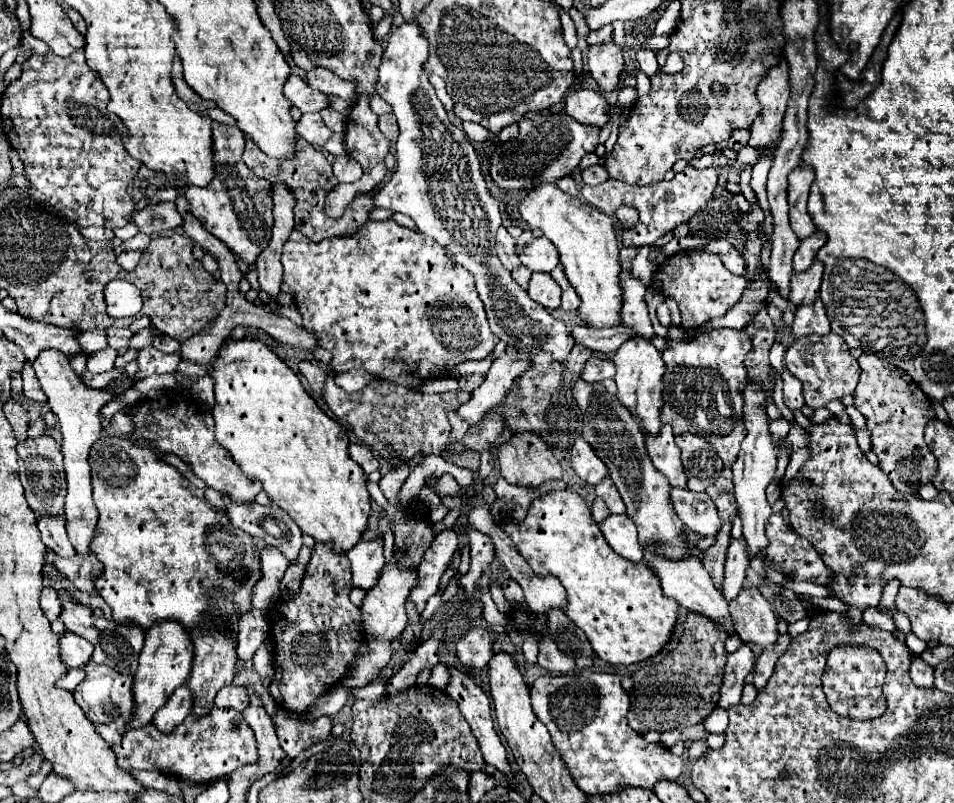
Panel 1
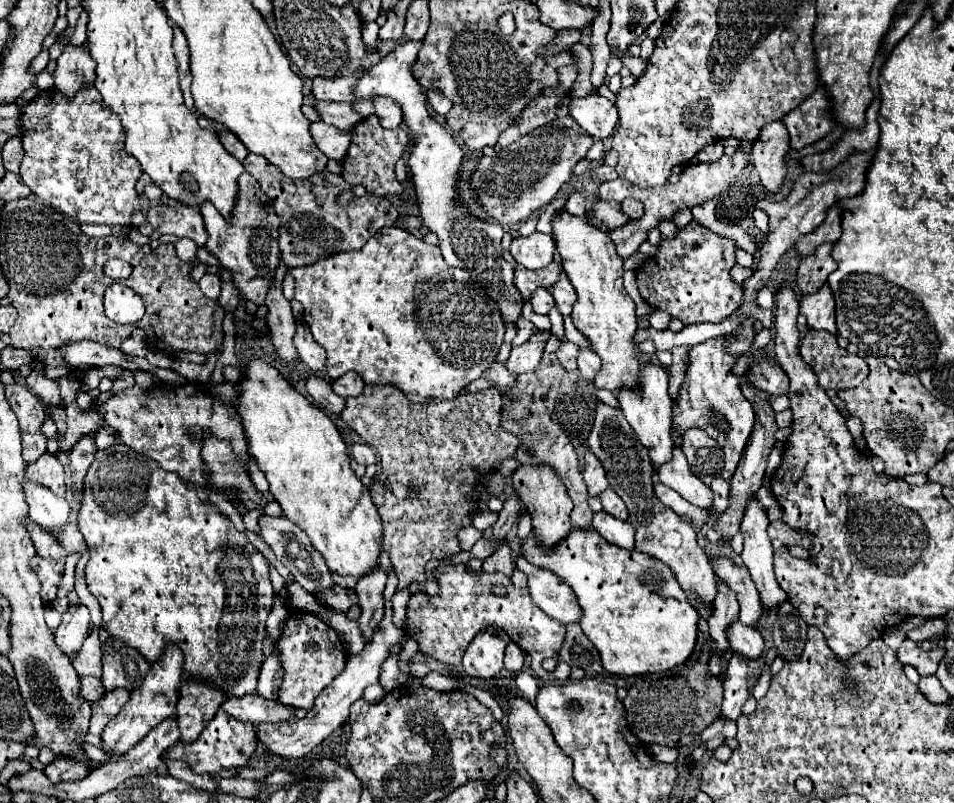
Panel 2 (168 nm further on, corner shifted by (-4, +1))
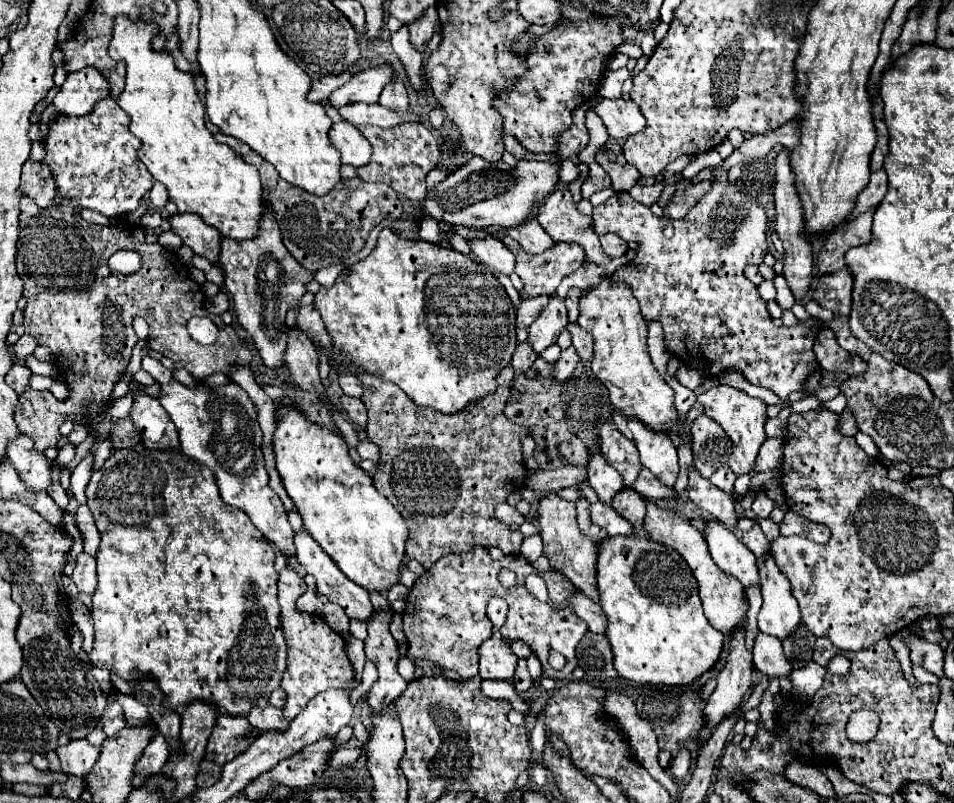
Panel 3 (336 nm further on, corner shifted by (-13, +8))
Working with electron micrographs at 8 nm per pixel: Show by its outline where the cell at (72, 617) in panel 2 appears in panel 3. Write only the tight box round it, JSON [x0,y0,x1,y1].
[73,551,97,593]

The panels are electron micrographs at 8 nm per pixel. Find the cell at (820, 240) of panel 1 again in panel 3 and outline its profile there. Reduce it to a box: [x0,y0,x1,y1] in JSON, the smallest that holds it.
[849,169,887,217]

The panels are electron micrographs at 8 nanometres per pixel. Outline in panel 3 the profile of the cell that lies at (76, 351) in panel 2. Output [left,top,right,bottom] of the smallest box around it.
[143,357,295,569]

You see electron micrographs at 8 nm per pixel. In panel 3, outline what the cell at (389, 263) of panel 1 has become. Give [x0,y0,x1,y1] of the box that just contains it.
[315,227,517,413]

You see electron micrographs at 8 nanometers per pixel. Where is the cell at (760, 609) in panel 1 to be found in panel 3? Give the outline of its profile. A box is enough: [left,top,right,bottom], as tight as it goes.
[703,519,759,587]

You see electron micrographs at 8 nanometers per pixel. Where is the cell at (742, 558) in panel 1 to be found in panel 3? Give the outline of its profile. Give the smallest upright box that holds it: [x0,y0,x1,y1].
[703,631,753,731]

